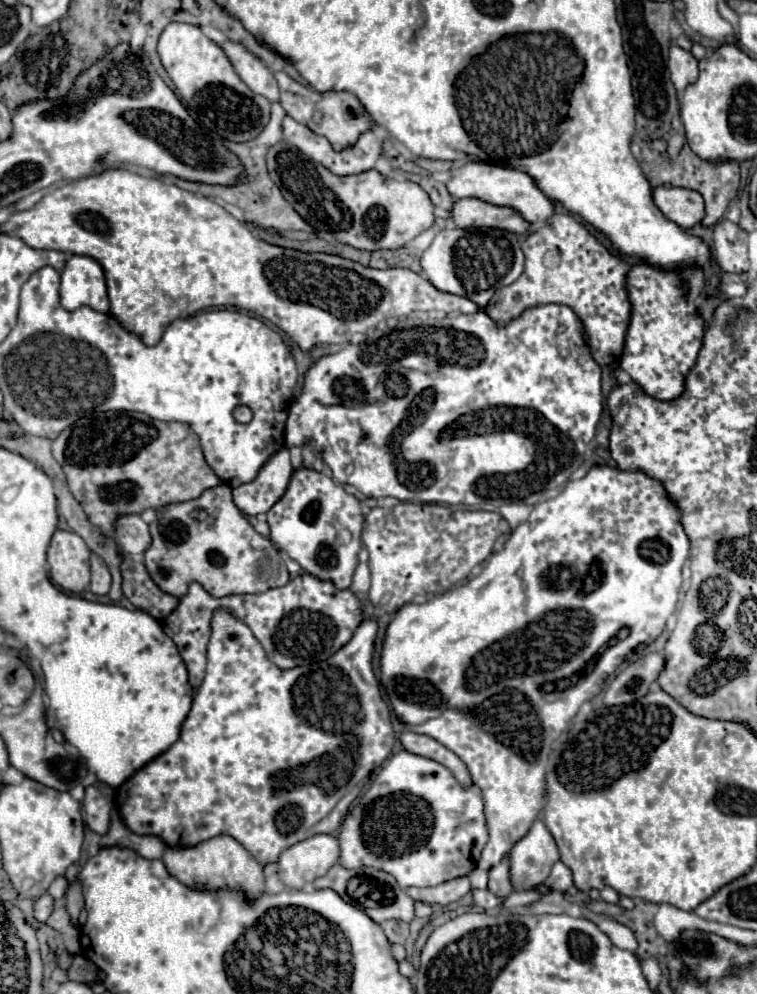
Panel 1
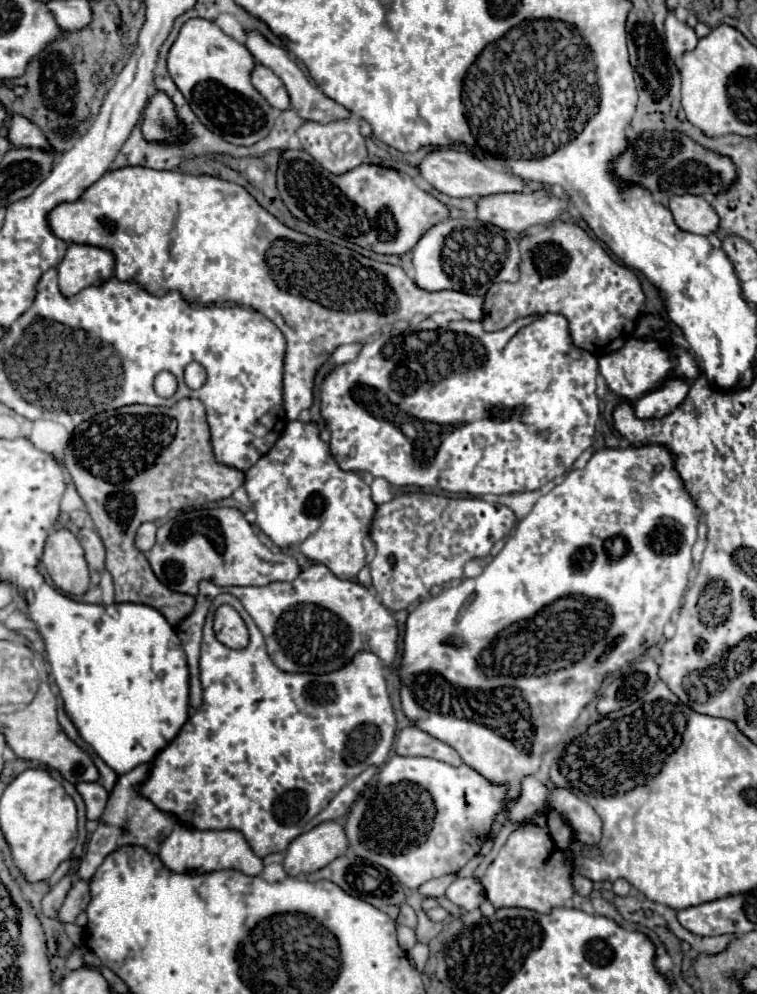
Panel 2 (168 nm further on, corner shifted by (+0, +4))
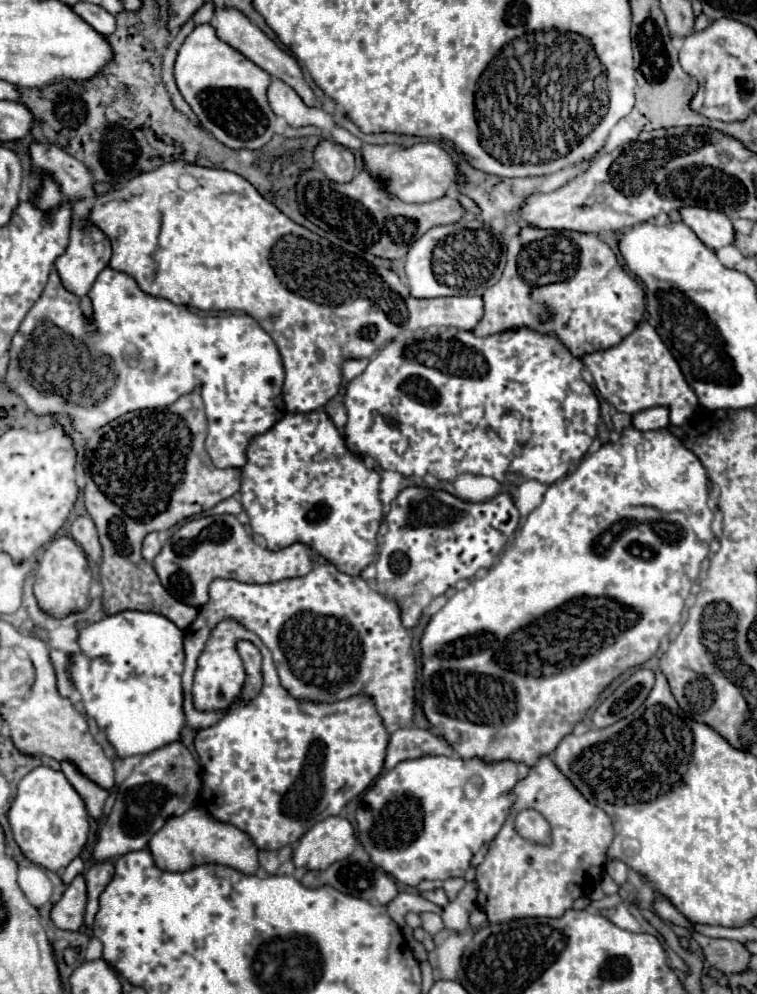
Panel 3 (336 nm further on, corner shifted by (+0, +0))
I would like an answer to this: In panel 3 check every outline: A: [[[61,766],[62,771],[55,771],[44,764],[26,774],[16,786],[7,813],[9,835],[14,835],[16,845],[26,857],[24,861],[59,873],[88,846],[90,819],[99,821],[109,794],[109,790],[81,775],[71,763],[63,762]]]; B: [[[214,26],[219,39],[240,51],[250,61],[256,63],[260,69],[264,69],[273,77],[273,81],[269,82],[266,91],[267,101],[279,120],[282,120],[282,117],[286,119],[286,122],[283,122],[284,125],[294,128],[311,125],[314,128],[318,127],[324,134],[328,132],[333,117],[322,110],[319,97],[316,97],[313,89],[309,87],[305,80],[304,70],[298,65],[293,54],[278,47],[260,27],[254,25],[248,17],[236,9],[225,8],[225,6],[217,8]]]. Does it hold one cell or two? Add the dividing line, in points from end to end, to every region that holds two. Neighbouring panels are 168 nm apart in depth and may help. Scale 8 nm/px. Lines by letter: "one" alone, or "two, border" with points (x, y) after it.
A: two, border (60, 772), (82, 799), (90, 818)
B: two, border (273, 78), (283, 80), (308, 106), (319, 105)

